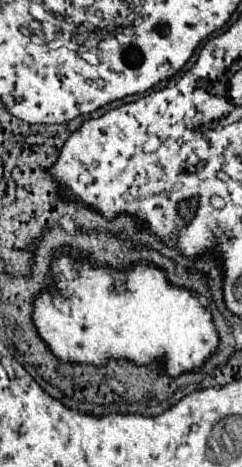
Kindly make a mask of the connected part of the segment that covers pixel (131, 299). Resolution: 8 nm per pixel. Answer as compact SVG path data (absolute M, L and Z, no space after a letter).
M61 254L53 262L53 278L63 296L71 304L71 314L63 316L59 310L53 308L51 292L41 292L35 306L33 306L33 320L35 326L49 342L49 348L57 358L63 362L105 362L105 358L129 358L137 364L149 364L153 360L163 360L165 370L169 376L179 376L187 370L197 370L201 364L217 350L217 332L213 326L213 318L207 308L203 308L191 292L183 288L175 288L167 282L165 274L153 266L131 266L123 280L115 280L107 274L107 268L93 266L83 258Z

